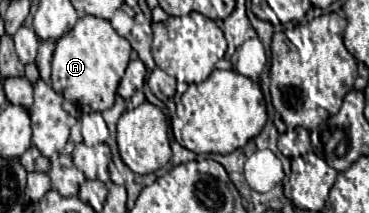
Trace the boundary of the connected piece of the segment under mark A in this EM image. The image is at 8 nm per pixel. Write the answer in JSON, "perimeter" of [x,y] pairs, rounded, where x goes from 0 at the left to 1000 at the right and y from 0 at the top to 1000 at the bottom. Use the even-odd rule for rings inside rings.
{"perimeter":[[[220,75],[209,113],[165,188],[154,188],[144,254],[138,404],[176,460],[171,507],[203,554],[230,526],[279,526],[301,507],[322,376],[350,300],[350,263],[355,207],[322,169],[285,85]]]}

